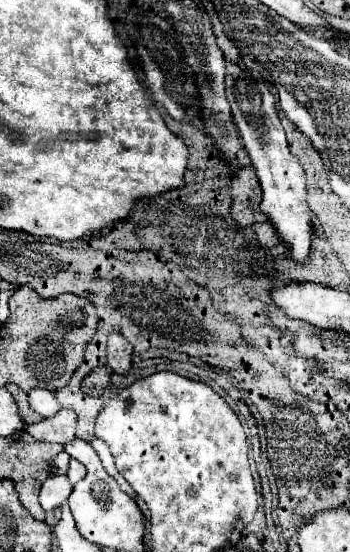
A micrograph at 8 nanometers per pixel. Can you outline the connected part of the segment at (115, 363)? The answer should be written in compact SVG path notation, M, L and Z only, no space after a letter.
M118 333L108 339L108 367L118 375L128 375L132 367L132 345Z

